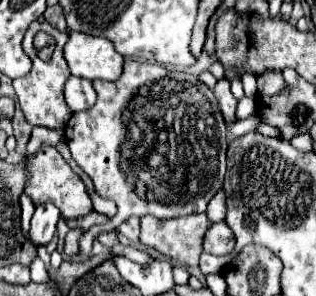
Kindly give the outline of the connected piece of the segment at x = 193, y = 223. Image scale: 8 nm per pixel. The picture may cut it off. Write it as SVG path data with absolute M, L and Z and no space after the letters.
M205 213L161 221L155 217L141 219L141 243L161 251L181 265L197 267L203 253L203 235L211 227Z

